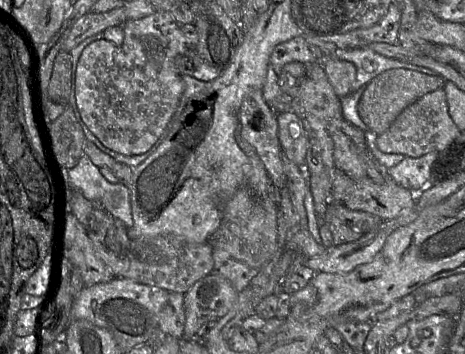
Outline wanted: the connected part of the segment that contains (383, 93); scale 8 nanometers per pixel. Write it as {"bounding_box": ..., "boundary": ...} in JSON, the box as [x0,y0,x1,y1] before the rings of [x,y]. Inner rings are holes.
{"bounding_box":[357,68,444,135],"boundary":[[[402,68],[386,70],[366,84],[357,103],[357,112],[371,131],[377,135],[382,134],[406,107],[425,94],[443,88],[444,82],[439,75],[428,75]]]}

